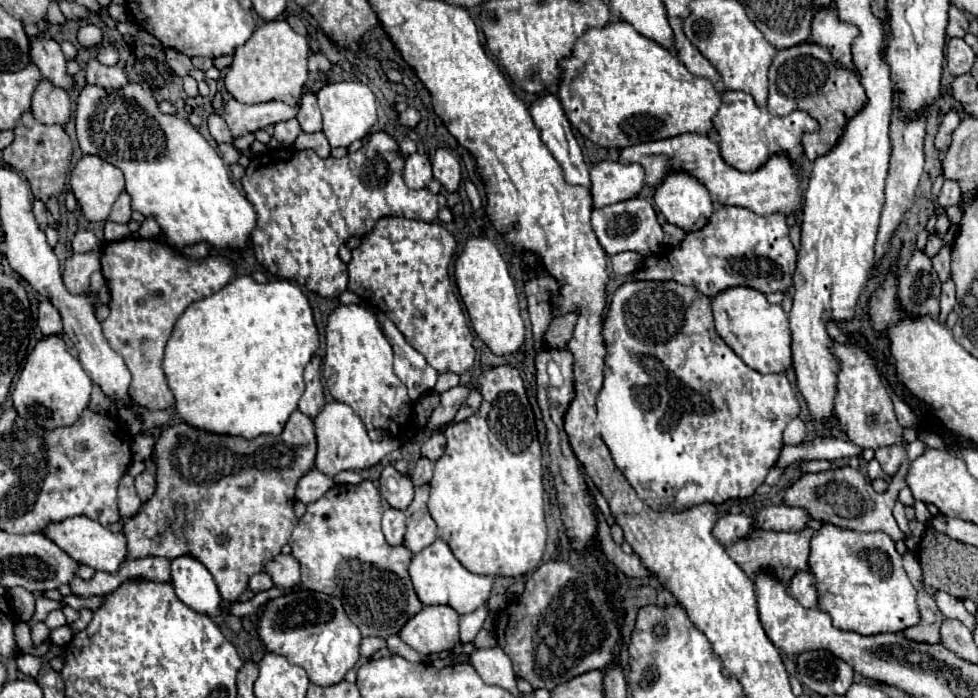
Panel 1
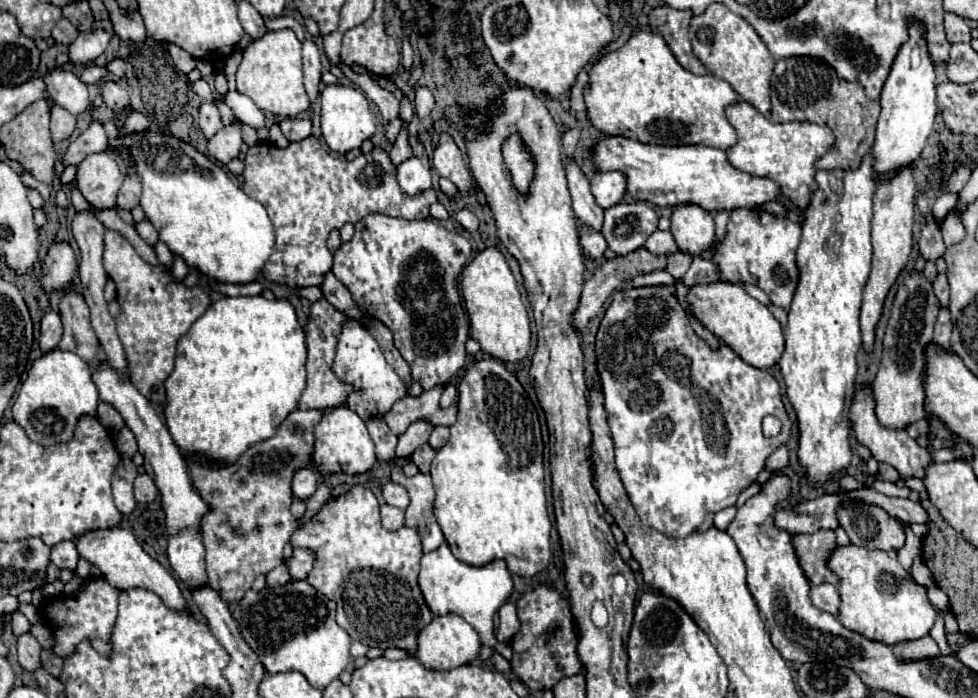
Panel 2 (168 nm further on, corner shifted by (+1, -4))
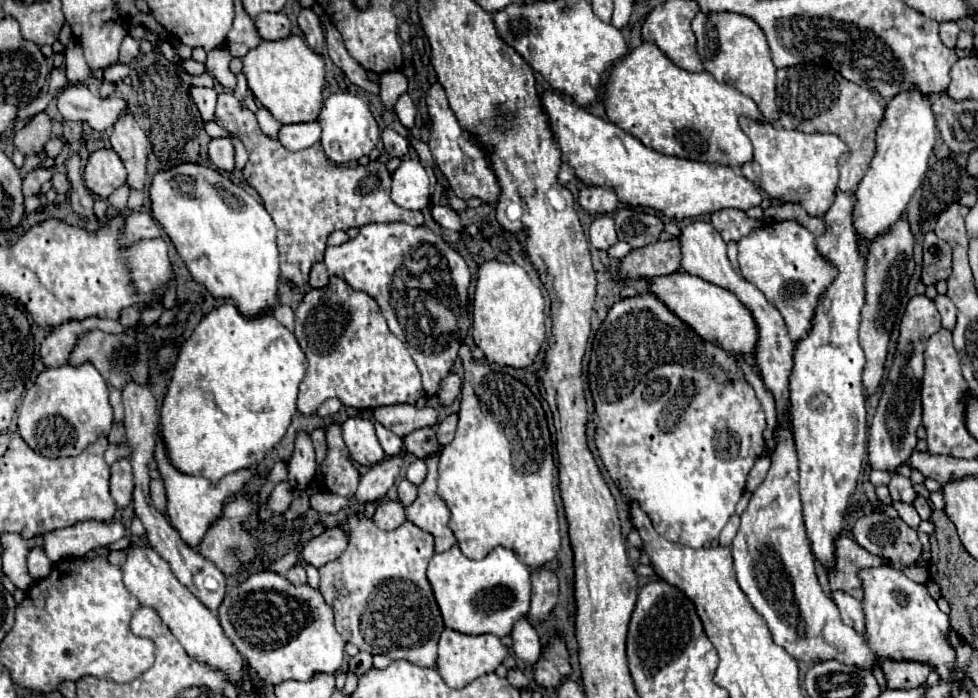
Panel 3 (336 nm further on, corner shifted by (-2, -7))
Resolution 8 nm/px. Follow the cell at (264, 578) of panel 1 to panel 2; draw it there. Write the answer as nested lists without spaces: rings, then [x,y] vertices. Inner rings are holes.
[[[284,564],[266,574],[266,584],[272,586],[272,588],[274,588],[274,586],[280,586],[280,584],[286,584],[288,580],[290,580],[290,574],[288,574],[288,570],[286,570]]]

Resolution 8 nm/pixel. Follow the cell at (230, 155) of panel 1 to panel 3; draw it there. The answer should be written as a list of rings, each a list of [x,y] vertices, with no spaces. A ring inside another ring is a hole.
[[[227,137],[211,139],[211,143],[209,143],[209,159],[219,169],[233,171],[233,145],[231,145],[231,141]]]

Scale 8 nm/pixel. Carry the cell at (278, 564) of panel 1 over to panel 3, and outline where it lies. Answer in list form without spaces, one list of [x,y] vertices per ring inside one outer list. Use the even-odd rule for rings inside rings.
[[[343,527],[327,529],[323,535],[319,535],[307,543],[307,547],[303,549],[303,557],[309,565],[319,569],[325,563],[335,561],[345,551],[347,539],[349,539],[349,535]]]

